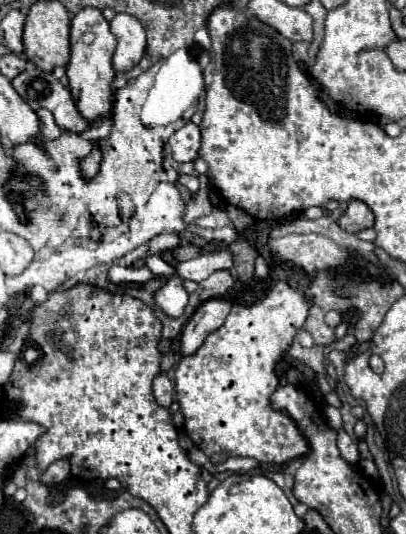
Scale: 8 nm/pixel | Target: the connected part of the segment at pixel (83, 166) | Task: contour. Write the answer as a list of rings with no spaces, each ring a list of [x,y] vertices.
[[[94,146],[92,152],[80,160],[80,172],[84,174],[84,178],[94,178],[100,170],[100,162],[102,162],[102,152],[98,146]]]

